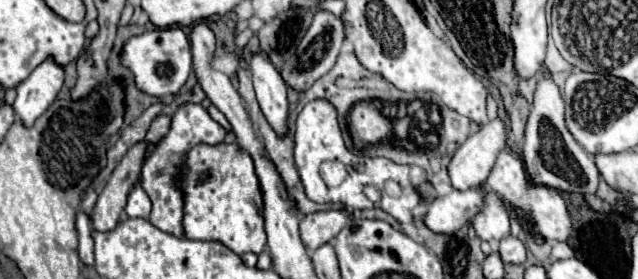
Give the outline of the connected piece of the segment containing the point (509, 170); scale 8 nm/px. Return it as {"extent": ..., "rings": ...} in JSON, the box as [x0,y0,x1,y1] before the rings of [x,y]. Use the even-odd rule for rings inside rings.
{"extent":[488,152,572,240],"rings":[[[500,152],[498,154],[498,160],[494,162],[494,168],[492,168],[490,176],[488,176],[488,182],[490,182],[490,188],[494,192],[498,192],[502,198],[506,198],[508,202],[512,202],[522,212],[526,212],[534,220],[538,232],[546,240],[566,240],[570,236],[572,220],[568,216],[568,210],[566,210],[566,204],[564,204],[562,196],[558,194],[556,188],[542,186],[542,184],[534,184],[526,176],[526,168],[524,168],[522,160],[512,158],[508,152]]]}

